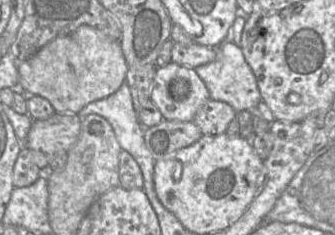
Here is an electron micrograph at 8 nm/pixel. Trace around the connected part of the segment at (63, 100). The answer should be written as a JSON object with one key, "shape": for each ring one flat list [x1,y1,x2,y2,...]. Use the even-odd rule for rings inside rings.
{"shape":[[88,25,57,37,18,67,19,86,48,100,57,113,78,113,91,102,115,93,126,82,128,64,121,43]]}

